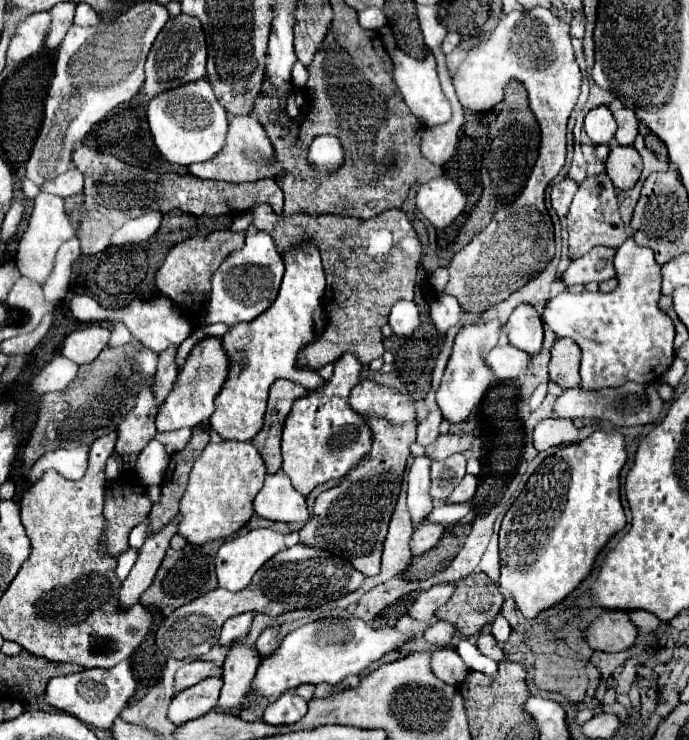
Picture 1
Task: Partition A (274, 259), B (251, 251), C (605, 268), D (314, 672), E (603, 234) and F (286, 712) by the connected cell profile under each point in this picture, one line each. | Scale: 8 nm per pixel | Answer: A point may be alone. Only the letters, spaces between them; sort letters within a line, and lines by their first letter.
A B
C
D
E
F

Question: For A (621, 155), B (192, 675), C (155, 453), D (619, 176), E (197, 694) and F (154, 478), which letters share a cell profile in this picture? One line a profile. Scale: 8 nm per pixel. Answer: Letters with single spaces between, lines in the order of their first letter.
A D
B
C F
E

